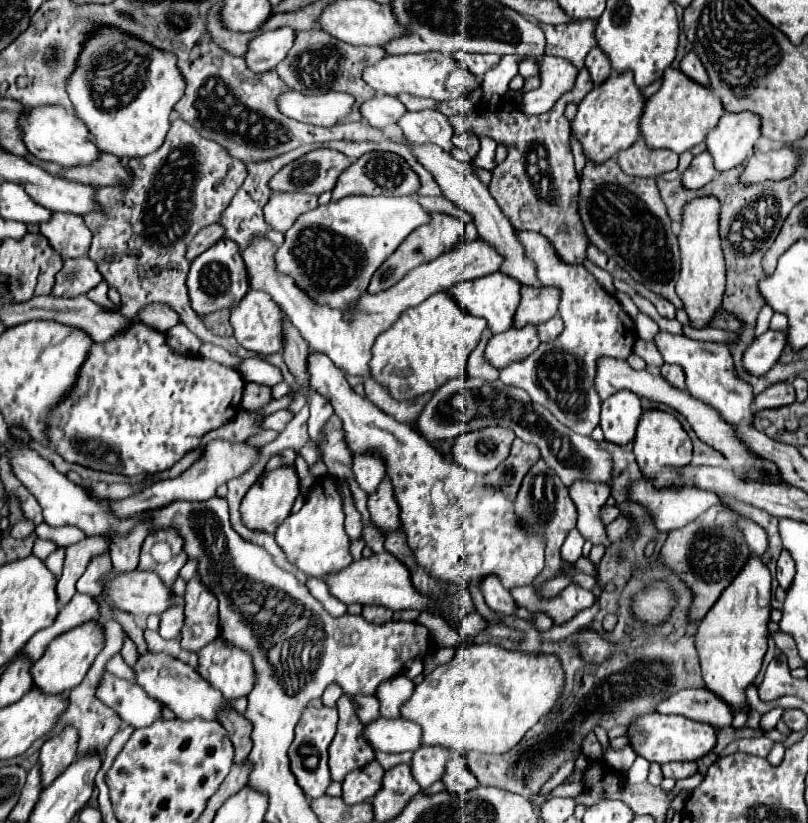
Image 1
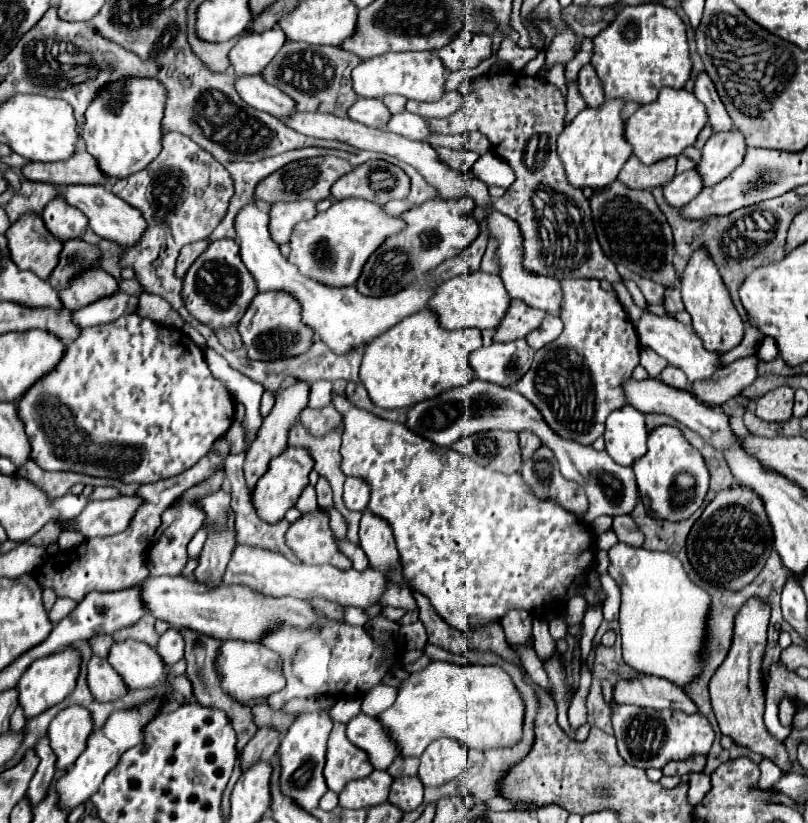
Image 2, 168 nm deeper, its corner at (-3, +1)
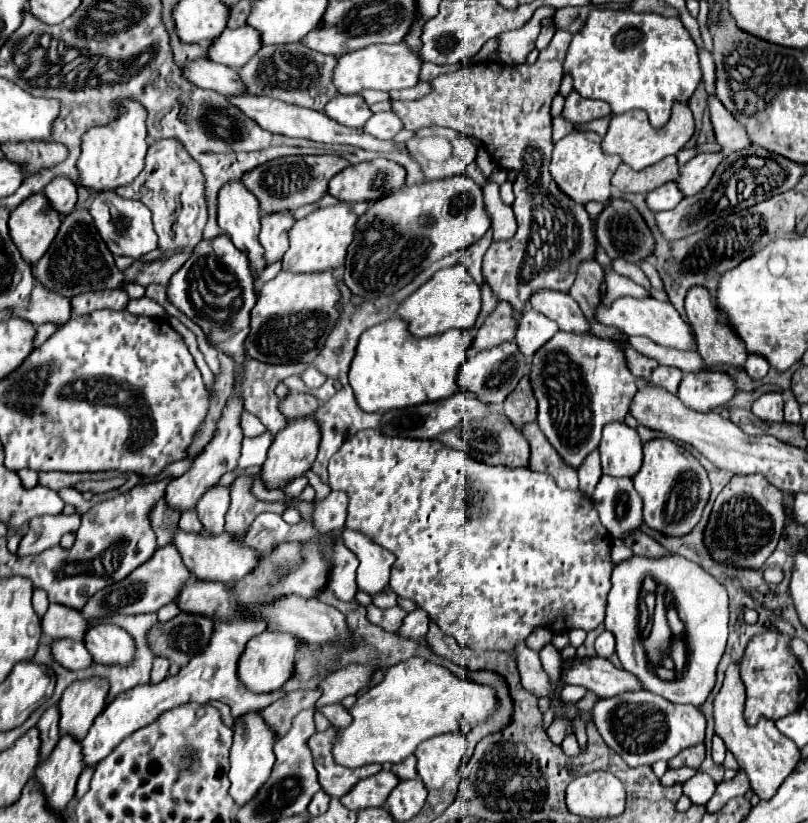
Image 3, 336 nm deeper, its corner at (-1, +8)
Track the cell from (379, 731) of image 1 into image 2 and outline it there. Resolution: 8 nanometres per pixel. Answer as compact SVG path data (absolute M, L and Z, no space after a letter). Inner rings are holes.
M364 713L352 717L352 721L346 725L346 737L368 753L374 769L386 771L388 765L392 765L396 759L396 745L390 741L388 733L376 717Z

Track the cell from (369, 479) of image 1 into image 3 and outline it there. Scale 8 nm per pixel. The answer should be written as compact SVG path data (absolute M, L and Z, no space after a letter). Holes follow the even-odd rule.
M330 492L328 498L322 502L314 502L314 526L318 532L326 534L334 528L344 526L348 514L348 494L344 492Z

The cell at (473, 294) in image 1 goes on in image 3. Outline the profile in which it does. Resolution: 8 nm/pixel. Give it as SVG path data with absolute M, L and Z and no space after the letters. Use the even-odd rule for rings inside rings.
M462 264L438 270L424 286L410 294L398 308L398 316L410 324L414 336L434 336L450 328L470 330L482 310L482 290Z

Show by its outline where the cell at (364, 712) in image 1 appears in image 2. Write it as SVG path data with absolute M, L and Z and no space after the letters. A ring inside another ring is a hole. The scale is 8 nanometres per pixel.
M344 697L330 709L330 719L332 719L332 723L348 723L358 713L360 713L360 699Z

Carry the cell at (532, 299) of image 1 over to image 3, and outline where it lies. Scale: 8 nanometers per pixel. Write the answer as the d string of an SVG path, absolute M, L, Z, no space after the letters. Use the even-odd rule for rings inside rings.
M500 302L498 308L486 318L478 334L474 336L472 348L476 350L486 350L490 346L498 346L502 342L514 340L514 334L518 330L520 318L514 316L514 308L510 302Z

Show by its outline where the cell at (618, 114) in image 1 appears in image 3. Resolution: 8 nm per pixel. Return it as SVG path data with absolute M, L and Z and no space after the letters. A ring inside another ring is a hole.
M574 128L570 134L566 134L562 140L554 144L552 162L550 162L550 174L558 188L574 198L576 202L608 202L610 200L610 180L614 170L622 164L620 156L610 156L602 150L602 138L590 130L578 130Z

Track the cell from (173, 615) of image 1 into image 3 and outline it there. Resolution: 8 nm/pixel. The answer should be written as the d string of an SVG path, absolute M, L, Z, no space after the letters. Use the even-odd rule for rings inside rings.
M158 656L154 658L154 666L152 666L152 676L150 676L150 682L160 682L168 676L168 668L170 668L170 660L164 658L164 656Z

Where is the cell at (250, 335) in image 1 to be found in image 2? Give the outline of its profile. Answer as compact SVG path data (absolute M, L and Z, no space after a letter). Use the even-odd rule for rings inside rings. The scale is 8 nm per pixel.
M286 291L258 293L250 303L248 311L244 313L238 325L238 333L242 335L242 341L248 349L248 357L260 359L260 361L298 357L300 353L306 353L310 345L316 341L314 329L308 329L308 325L302 323L300 303L296 301L296 297L290 297L290 293Z

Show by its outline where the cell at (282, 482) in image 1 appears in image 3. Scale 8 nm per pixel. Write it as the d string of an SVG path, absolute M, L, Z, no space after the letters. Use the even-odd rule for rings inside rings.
M312 418L292 420L290 426L286 426L286 430L276 434L276 438L268 450L268 458L262 464L260 478L262 478L264 486L272 488L272 490L284 490L294 478L306 474L312 468L312 462L316 460L318 442L320 442L320 430Z

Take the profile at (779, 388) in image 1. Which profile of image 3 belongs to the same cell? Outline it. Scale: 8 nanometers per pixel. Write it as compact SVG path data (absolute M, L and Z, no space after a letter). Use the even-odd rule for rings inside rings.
M766 392L752 404L754 416L758 416L766 422L782 422L784 420L782 408L784 408L784 400L782 400L780 392Z

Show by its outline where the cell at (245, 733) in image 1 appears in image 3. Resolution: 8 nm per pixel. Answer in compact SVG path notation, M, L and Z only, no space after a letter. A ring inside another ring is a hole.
M178 614L172 620L164 622L164 624L156 624L152 626L150 634L148 634L148 642L154 654L162 654L166 658L170 658L174 664L178 666L186 666L194 656L202 654L202 650L208 646L210 642L210 634L214 632L214 622L210 618L200 618L196 614Z

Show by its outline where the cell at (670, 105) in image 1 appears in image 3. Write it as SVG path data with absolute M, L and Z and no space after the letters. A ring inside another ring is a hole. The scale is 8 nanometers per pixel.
M674 102L672 116L670 116L668 124L662 128L652 128L648 122L648 114L644 114L644 110L630 110L622 116L612 116L608 134L602 140L602 148L608 154L620 154L622 162L632 166L634 170L642 170L642 168L648 168L650 164L656 164L658 160L682 150L684 144L692 138L692 134L694 134L692 110L688 108L688 104Z

